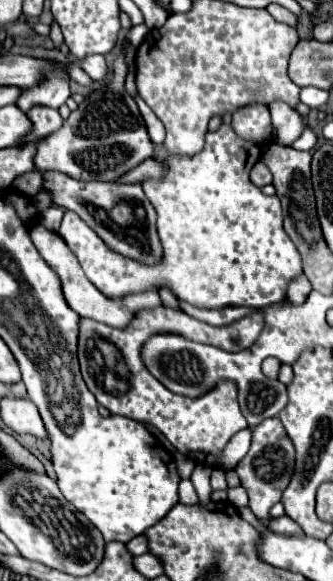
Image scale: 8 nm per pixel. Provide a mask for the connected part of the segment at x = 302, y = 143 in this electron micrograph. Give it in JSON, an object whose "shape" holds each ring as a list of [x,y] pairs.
{"shape":[[[303,117],[303,133],[299,135],[299,139],[295,139],[289,147],[297,149],[297,151],[311,151],[317,145],[317,135],[311,131],[311,127],[307,125],[307,117]]]}

